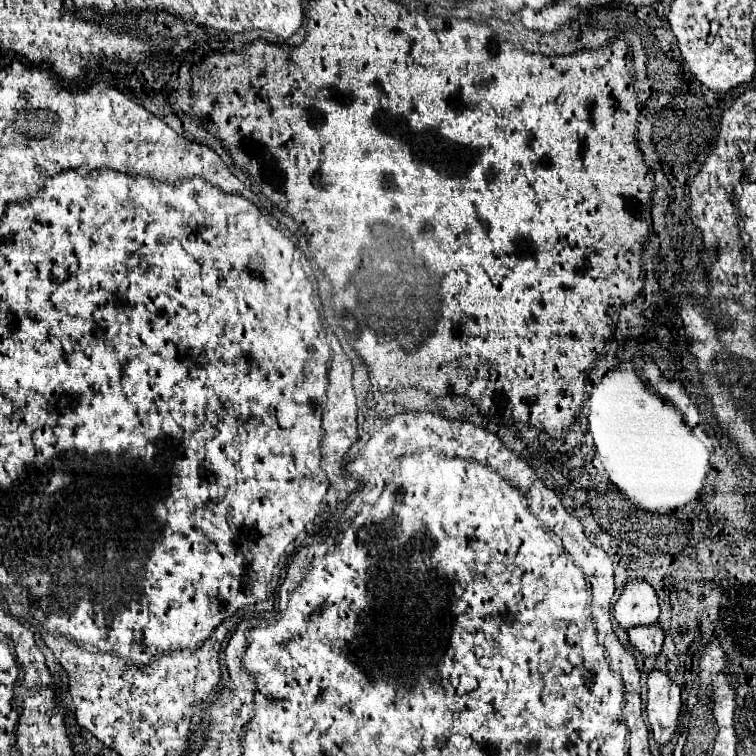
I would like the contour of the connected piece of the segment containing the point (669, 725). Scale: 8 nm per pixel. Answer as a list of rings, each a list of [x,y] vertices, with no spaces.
[[[660,670],[648,676],[648,720],[652,736],[658,746],[666,746],[678,730],[680,716],[680,688]]]

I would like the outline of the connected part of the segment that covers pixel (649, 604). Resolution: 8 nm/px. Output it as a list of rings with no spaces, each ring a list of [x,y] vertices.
[[[642,580],[626,584],[624,592],[620,594],[614,606],[614,616],[624,630],[642,624],[656,624],[660,616],[660,608],[654,588]]]

